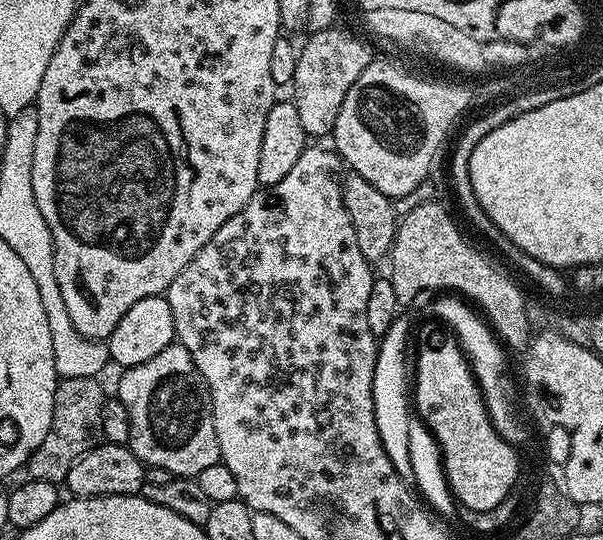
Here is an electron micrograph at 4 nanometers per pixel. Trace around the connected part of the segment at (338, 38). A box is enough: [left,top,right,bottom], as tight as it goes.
[291,27,373,137]

